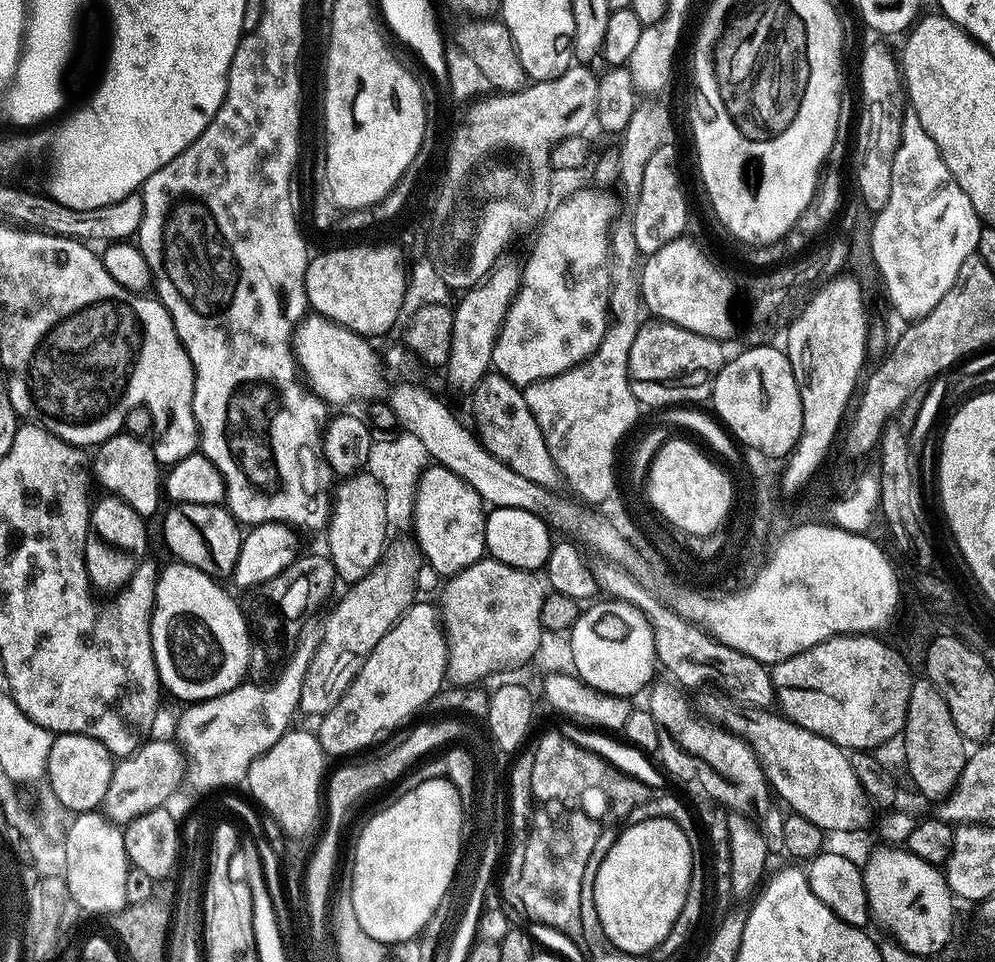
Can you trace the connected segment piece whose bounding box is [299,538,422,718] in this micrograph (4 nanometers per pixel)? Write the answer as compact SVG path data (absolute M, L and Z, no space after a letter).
M412 538L395 540L393 539L385 547L383 556L372 567L370 574L366 574L366 578L362 578L357 584L351 585L347 589L348 593L337 602L336 609L329 614L328 621L324 624L324 637L319 637L316 652L313 655L313 660L309 662L309 669L306 672L305 684L302 686L299 707L301 713L305 712L308 716L319 718L330 711L342 698L342 694L346 694L350 682L354 682L358 670L362 670L362 662L371 654L374 646L378 646L378 642L382 642L385 634L397 624L404 611L411 608L417 599L416 579L420 576L420 564L422 568L420 545Z

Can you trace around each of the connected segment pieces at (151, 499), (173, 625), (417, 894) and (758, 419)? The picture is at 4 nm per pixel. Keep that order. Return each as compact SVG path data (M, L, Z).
M123 430L117 431L117 436L101 439L98 447L95 449L94 455L90 460L90 472L98 483L104 487L105 493L117 496L126 501L139 516L151 518L156 511L159 513L160 496L162 500L162 465L156 460L156 449L147 439L139 436L132 436L129 432Z
M171 562L159 569L156 577L156 605L152 611L152 645L154 646L154 658L156 659L156 669L160 675L160 683L163 691L168 692L172 696L177 696L178 699L184 700L183 702L195 702L199 700L212 699L216 695L226 694L227 691L234 690L245 679L244 676L248 672L248 655L251 654L252 648L248 645L250 641L250 629L248 621L242 611L241 605L236 604L236 600L223 588L223 583L217 582L213 577L207 576L202 570L198 570L189 564L182 564L179 562Z
M449 780L426 782L420 789L406 794L404 799L397 799L395 803L396 808L382 809L380 816L374 817L372 822L366 823L364 829L361 830L360 837L356 840L356 857L352 860L352 889L350 889L358 926L362 926L362 930L366 930L366 934L370 934L370 938L378 938L387 944L400 944L404 940L417 939L421 935L419 932L431 922L432 915L435 917L441 911L444 902L440 898L440 892L445 892L448 875L451 875L451 868L456 864L458 829L462 818L466 815L465 801L461 800L458 790Z
M768 344L758 345L756 352L740 352L725 363L712 386L710 404L716 407L714 412L720 424L735 439L756 444L762 452L784 452L792 444L792 428L802 428L802 402L796 394L787 351L772 352Z

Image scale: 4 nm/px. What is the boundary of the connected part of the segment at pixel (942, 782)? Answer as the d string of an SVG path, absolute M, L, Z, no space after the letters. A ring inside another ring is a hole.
M916 678L912 681L912 693L906 710L906 722L902 733L904 740L904 760L908 763L908 772L916 783L916 788L931 802L940 802L947 798L956 788L962 770L966 766L970 752L966 741L958 726L954 726L954 718L950 718L950 706L946 706L946 698L942 698L935 686L926 678Z

